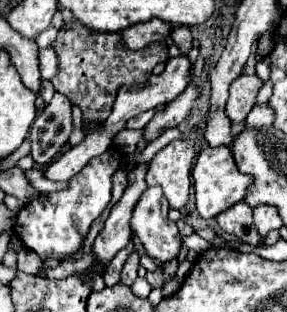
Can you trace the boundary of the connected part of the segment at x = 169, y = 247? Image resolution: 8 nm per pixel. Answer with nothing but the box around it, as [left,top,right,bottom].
[131,186,183,264]

